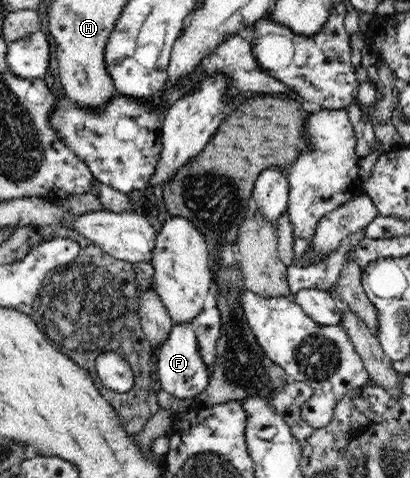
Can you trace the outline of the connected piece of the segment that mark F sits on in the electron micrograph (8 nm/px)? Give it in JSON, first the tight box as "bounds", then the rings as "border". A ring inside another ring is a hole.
{"bounds":[155,324,210,400],"border":[[[173,324],[171,336],[164,340],[160,348],[155,349],[158,378],[161,389],[182,400],[192,399],[207,388],[210,375],[208,365],[200,355],[198,339],[191,324]]]}

